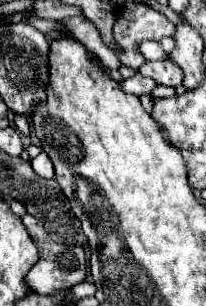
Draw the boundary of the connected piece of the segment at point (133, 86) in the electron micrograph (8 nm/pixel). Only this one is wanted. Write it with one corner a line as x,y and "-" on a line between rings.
139,71
131,77
131,79
125,79
123,83
121,83
121,87
123,87
123,91
127,91
127,93
133,93
133,95
143,95
143,93
151,93
151,89
153,87
157,87
157,83
153,81
153,79
149,79
149,77
143,77

